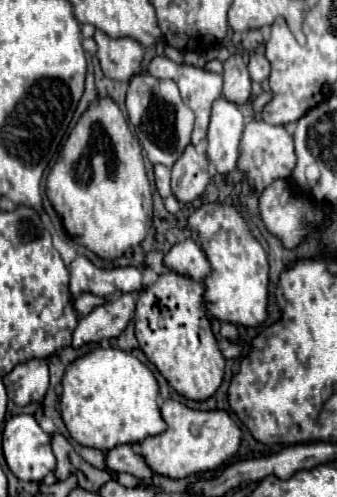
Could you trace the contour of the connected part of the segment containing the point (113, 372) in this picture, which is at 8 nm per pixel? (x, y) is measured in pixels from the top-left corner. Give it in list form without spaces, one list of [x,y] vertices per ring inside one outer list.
[[[96,348],[70,364],[62,378],[60,404],[62,420],[70,436],[78,444],[98,450],[112,450],[120,444],[140,444],[144,438],[166,430],[166,422],[158,408],[158,380],[154,378],[152,370],[144,366],[134,354],[120,348]]]

